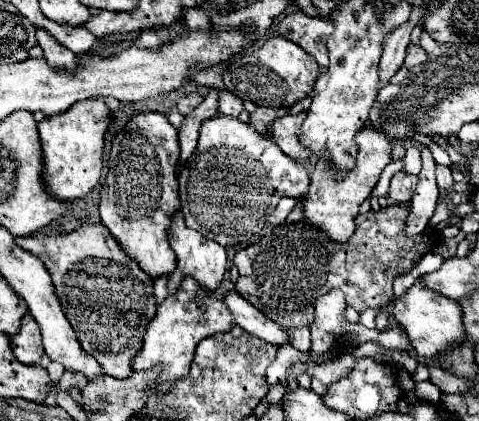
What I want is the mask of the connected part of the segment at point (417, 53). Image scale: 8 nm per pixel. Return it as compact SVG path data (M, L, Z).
M410 44L408 50L406 50L406 62L404 62L404 66L406 66L406 68L412 68L412 66L416 66L416 64L421 64L426 61L427 58L428 55L422 46Z

